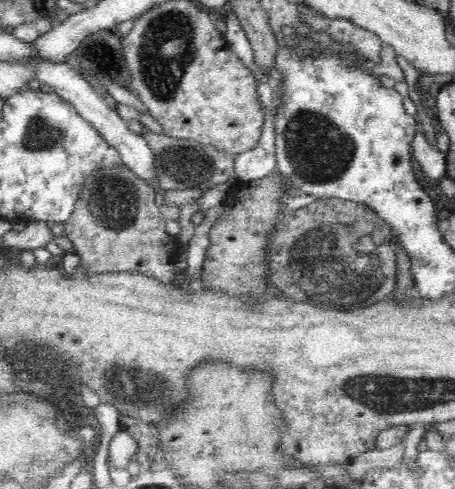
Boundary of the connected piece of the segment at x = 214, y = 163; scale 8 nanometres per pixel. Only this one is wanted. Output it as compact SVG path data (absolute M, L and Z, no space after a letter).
M144 129L142 133L148 146L154 152L154 167L156 167L156 177L144 179L146 183L151 183L152 187L161 190L178 189L200 189L202 193L212 189L220 183L226 183L233 177L235 171L235 156L220 151L213 145L197 142L196 140L178 139L170 137L164 133L157 133L149 129Z

